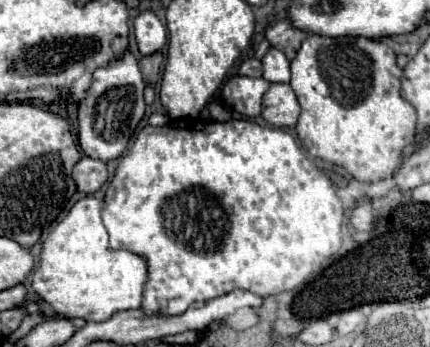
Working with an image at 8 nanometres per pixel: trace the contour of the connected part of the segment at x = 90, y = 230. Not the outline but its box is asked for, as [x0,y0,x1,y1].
[32,197,148,321]

